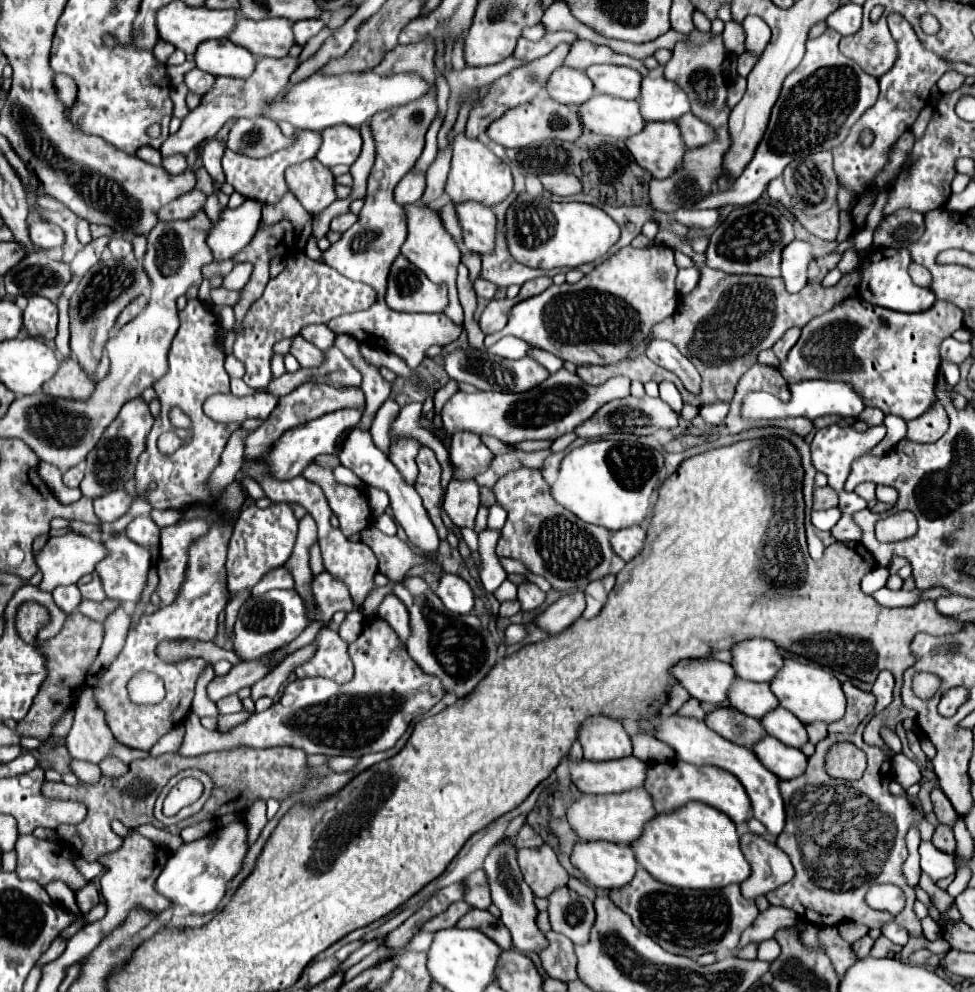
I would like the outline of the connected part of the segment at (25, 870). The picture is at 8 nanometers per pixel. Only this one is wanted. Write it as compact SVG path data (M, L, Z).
M27 834L27 836L19 836L17 844L15 844L15 852L17 852L17 876L21 880L37 880L41 886L53 882L53 880L61 880L65 882L71 890L79 890L87 884L87 880L75 870L73 866L73 854L77 858L77 852L65 842L65 844L59 844L63 840L39 840L35 838L33 834Z

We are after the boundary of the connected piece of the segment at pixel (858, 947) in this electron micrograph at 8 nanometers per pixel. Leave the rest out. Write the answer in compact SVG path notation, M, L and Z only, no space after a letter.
M863 936L861 940L857 940L857 942L853 944L853 950L855 950L855 954L857 954L859 958L867 958L869 952L871 952L871 948L873 948L873 944L875 944L875 940L873 940L871 936Z

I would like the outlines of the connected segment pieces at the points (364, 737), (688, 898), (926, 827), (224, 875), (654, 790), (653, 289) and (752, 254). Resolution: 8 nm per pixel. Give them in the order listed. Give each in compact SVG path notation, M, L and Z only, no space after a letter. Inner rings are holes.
M381 618L367 622L357 642L349 644L349 656L355 666L355 676L349 684L341 686L327 678L295 680L287 684L281 702L273 704L265 712L253 714L247 722L225 734L205 730L200 718L191 712L184 724L185 736L177 754L199 756L203 752L229 750L235 746L293 746L307 754L357 758L393 748L409 724L429 712L445 696L441 682L427 676L411 660L407 650L399 644L393 628Z
M643 868L637 870L637 876L627 886L611 890L609 898L617 908L631 916L633 924L643 934L653 938L661 948L693 960L701 954L719 952L723 948L735 950L739 946L741 932L757 918L755 900L743 898L737 884L719 890L679 890L657 882Z
M883 670L875 684L873 684L873 694L877 698L874 710L869 714L857 728L855 734L829 734L825 740L821 740L815 748L815 754L809 758L809 766L807 772L801 778L793 778L793 780L781 780L779 788L781 788L781 796L785 800L785 812L787 812L787 824L783 828L783 832L777 838L777 846L791 858L791 864L795 868L795 876L791 882L771 890L767 894L767 900L773 906L785 906L785 908L793 908L801 918L805 918L807 922L823 928L823 926L835 926L843 920L853 920L859 924L867 924L869 928L879 928L883 922L887 920L895 920L899 922L903 928L909 930L909 934L921 934L921 924L915 918L913 912L913 904L915 904L915 890L909 888L903 882L901 876L901 864L907 860L907 846L905 846L905 836L909 832L909 828L913 824L919 826L921 838L931 840L935 826L917 812L917 808L913 806L913 802L909 802L909 798L905 794L901 796L893 796L889 792L889 782L891 782L891 758L893 758L893 750L883 750L877 746L867 746L863 744L863 732L867 722L872 717L887 708L893 702L893 674L889 670ZM839 742L851 742L857 748L861 748L865 754L869 754L869 762L867 762L867 770L859 780L839 780L839 778L831 778L825 772L825 760L827 760L827 750L831 744L839 744ZM871 884L895 884L903 890L905 894L905 908L897 914L897 916L889 916L889 912L881 912L881 910L873 910L871 906L865 904L865 892L869 890Z
M243 822L229 824L211 836L183 844L167 860L163 872L155 880L155 890L169 900L171 908L183 906L189 914L207 914L217 908L229 880L239 872L247 848L247 828Z
M677 758L661 764L651 764L647 770L645 790L653 796L653 804L659 814L671 814L689 802L703 802L727 814L737 826L747 824L747 820L751 818L751 800L743 784L733 774L715 766L693 766Z
M659 244L643 250L633 246L621 248L577 284L553 284L545 292L515 304L507 326L501 332L485 336L485 346L489 348L511 334L577 366L623 362L641 342L649 340L657 322L673 316L677 310L679 292L675 278L679 268L673 254L671 248ZM655 268L667 268L667 278L663 282L655 278Z
M753 202L735 208L709 238L705 264L727 274L759 274L759 276L781 276L781 252L785 244L795 240L793 222L781 214L771 202Z

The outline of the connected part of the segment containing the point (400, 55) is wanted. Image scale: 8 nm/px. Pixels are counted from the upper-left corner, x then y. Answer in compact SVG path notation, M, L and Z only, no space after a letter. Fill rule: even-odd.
M425 36L417 44L397 46L389 50L389 54L375 68L379 74L395 74L395 72L417 72L425 80L435 80L435 44L431 36Z

